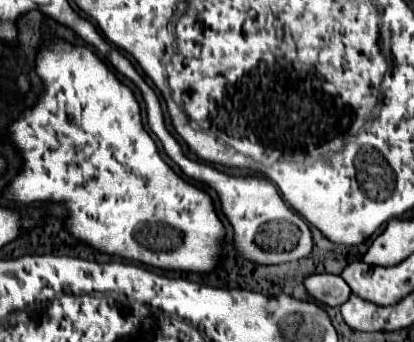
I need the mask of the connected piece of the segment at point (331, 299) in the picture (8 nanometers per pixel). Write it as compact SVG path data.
M335 274L309 276L305 278L305 288L315 300L327 306L341 306L351 294L349 284L345 284L345 280Z

